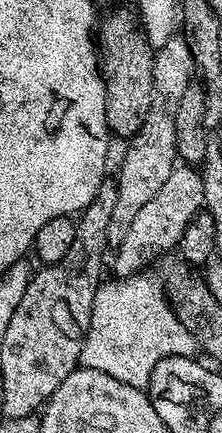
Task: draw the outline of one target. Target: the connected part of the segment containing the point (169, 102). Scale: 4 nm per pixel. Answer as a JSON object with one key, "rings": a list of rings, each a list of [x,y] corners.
{"rings":[[[176,34],[165,42],[163,48],[158,49],[155,54],[155,65],[153,66],[153,106],[145,118],[143,128],[137,130],[137,134],[130,137],[127,153],[119,164],[119,176],[117,183],[119,193],[117,194],[117,206],[113,210],[113,218],[109,222],[108,245],[118,246],[125,238],[129,225],[137,213],[151,201],[165,186],[169,174],[177,167],[177,130],[175,119],[177,118],[177,106],[181,94],[193,83],[191,72],[196,71],[195,59],[191,53],[191,47],[182,35]]]}

